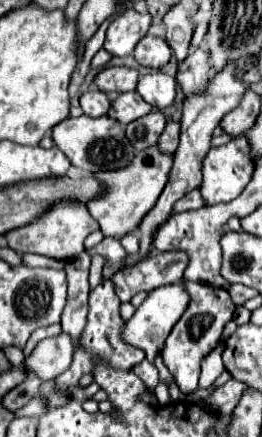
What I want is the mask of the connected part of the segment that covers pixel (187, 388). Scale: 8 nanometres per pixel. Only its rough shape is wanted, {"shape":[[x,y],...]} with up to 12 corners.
{"shape":[[185,282],[189,308],[161,356],[183,394],[217,346],[235,304],[223,288]]}

